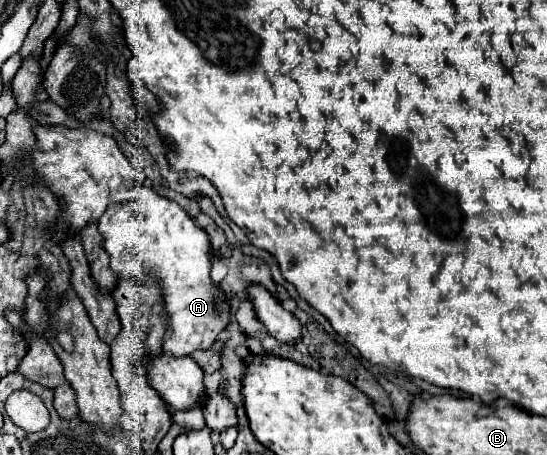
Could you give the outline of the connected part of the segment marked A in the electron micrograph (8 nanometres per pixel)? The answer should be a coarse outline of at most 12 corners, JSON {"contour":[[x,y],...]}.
{"contour":[[175,201],[99,217],[119,277],[163,281],[163,351],[209,349],[229,307]]}

